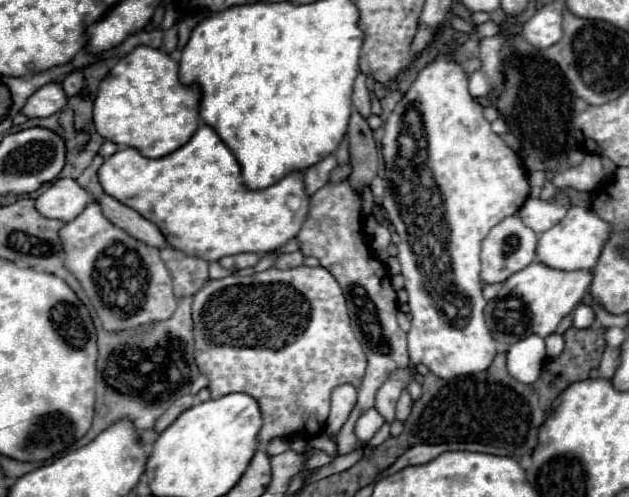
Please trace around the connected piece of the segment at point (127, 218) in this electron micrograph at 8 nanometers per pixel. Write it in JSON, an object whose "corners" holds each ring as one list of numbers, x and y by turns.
{"corners":[[104,194,102,198,98,198,104,216,114,222,118,228,126,230,132,238,138,238,140,242,154,246,154,248,164,248,168,246,168,242,164,240,164,234,158,230,158,226,154,226,150,220,142,218,136,210,130,210,128,206,120,204,118,200,114,200,112,196]]}

